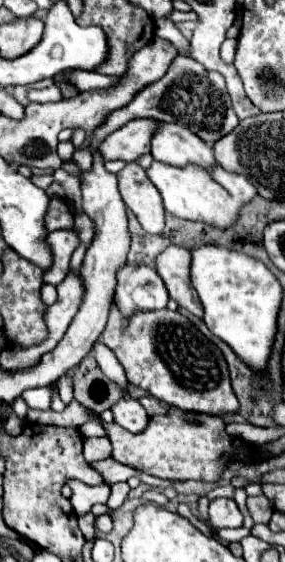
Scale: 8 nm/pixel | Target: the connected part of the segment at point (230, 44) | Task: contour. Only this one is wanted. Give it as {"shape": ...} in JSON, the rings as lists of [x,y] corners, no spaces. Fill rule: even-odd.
{"shape":[[[225,39],[221,46],[221,58],[226,63],[233,63],[236,47],[237,47],[237,39]]]}

